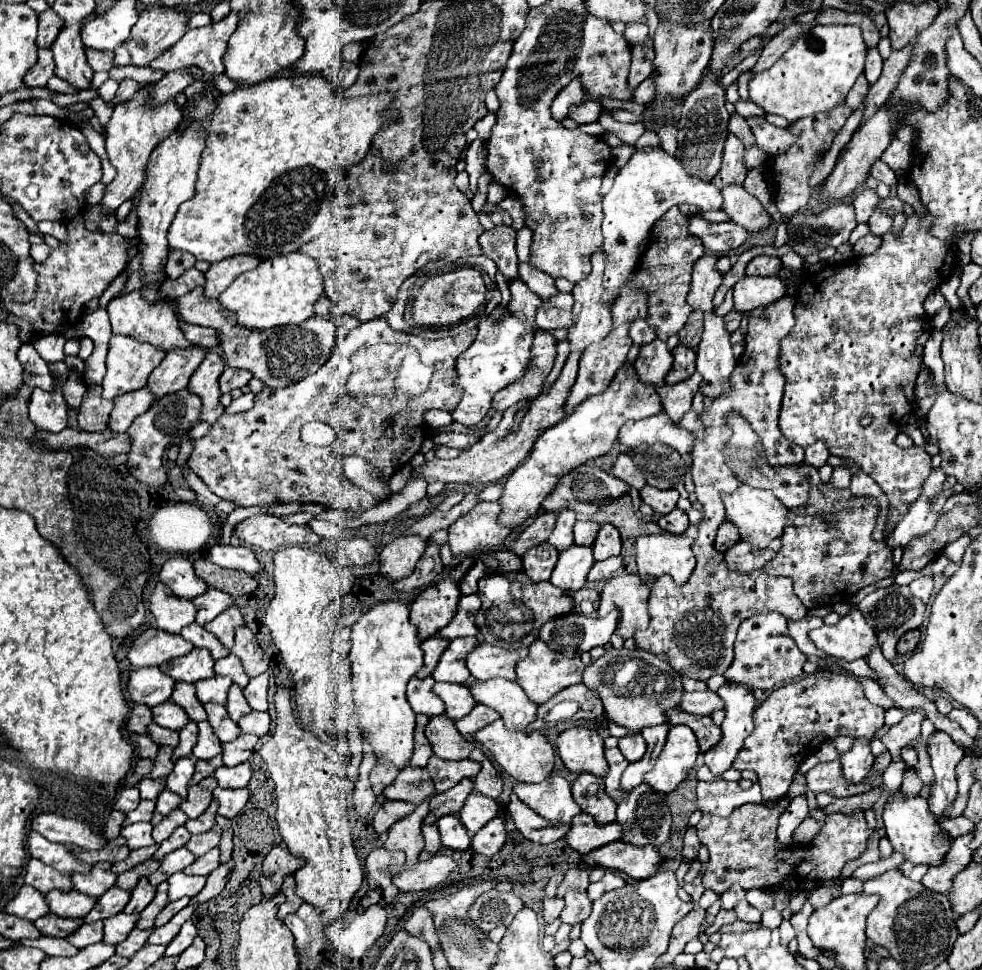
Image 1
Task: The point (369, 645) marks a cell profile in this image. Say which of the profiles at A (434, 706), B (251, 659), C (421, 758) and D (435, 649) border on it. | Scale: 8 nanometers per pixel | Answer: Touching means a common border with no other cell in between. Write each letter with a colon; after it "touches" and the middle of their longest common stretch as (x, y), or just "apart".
A: touches (407, 698)
B: apart
C: touches (413, 739)
D: touches (423, 657)

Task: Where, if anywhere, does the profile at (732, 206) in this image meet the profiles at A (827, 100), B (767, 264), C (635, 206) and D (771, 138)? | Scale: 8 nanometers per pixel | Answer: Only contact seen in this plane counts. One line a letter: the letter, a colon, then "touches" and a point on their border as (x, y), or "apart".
A: apart
B: apart
C: touches (721, 199)
D: apart

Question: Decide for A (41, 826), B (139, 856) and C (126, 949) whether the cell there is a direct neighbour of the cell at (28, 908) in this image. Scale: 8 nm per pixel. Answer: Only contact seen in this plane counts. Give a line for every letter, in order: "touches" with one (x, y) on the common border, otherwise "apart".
A: apart
B: apart
C: apart

